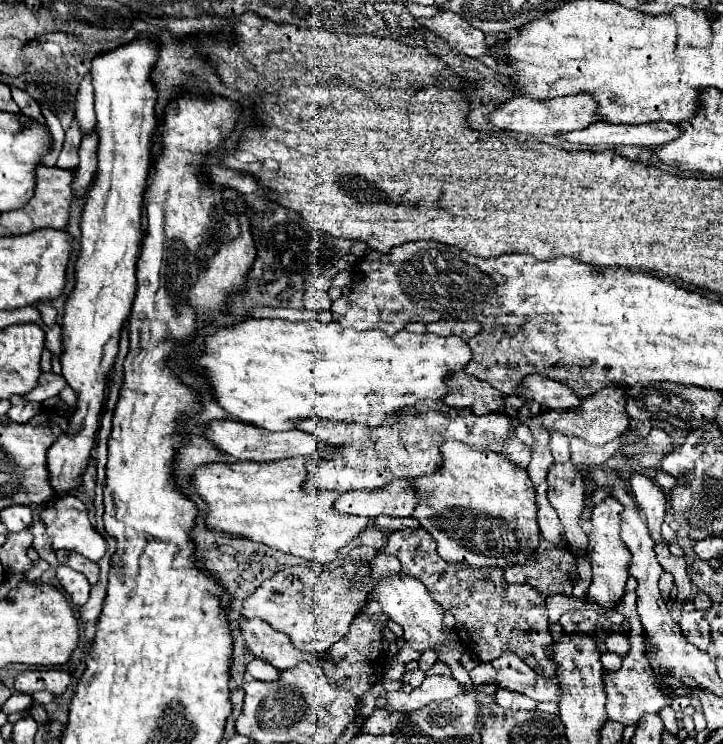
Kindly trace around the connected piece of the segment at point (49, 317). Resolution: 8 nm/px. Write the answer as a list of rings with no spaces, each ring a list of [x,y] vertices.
[[[37,302],[35,308],[43,314],[43,322],[45,322],[45,324],[49,324],[49,326],[55,324],[55,316],[57,316],[57,312],[55,312],[53,306],[49,306],[47,302]]]

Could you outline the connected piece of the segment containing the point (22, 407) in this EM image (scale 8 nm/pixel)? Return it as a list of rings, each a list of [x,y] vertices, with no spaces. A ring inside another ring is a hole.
[[[13,396],[9,398],[11,402],[11,408],[7,410],[7,416],[13,420],[13,422],[29,422],[39,410],[41,410],[41,404],[33,404],[33,402],[23,402],[21,396]]]

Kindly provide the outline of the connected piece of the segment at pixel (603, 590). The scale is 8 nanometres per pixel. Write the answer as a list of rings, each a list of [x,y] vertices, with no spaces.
[[[605,498],[601,504],[593,508],[593,518],[591,518],[591,532],[589,532],[589,546],[587,554],[593,566],[593,582],[589,586],[589,602],[597,602],[605,608],[605,612],[613,610],[613,606],[621,600],[625,582],[629,578],[629,550],[621,542],[621,524],[619,524],[619,514],[623,512],[621,504],[615,498]]]

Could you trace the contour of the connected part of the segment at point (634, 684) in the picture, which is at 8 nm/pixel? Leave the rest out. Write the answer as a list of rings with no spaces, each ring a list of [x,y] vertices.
[[[635,592],[625,594],[625,598],[621,600],[621,606],[617,606],[617,612],[621,612],[633,628],[633,632],[629,636],[631,650],[629,650],[627,658],[623,660],[623,666],[617,672],[605,674],[605,694],[607,694],[605,710],[607,710],[607,722],[621,722],[625,726],[633,726],[641,718],[643,712],[659,712],[665,704],[669,704],[673,698],[673,692],[669,686],[669,676],[663,678],[665,688],[661,688],[657,682],[657,676],[651,672],[649,660],[645,658],[645,652],[643,652],[645,640],[643,640],[643,628],[637,618],[637,610],[635,610]]]

